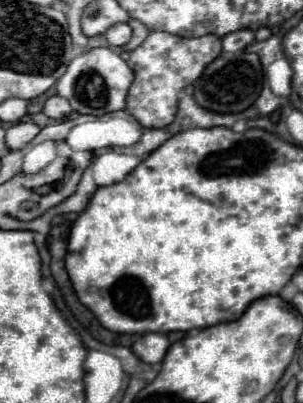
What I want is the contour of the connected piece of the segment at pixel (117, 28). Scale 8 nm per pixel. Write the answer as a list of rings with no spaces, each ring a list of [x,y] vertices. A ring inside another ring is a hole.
[[[115,24],[107,30],[107,44],[113,46],[113,48],[119,48],[119,46],[125,46],[131,38],[131,28],[129,24]]]

